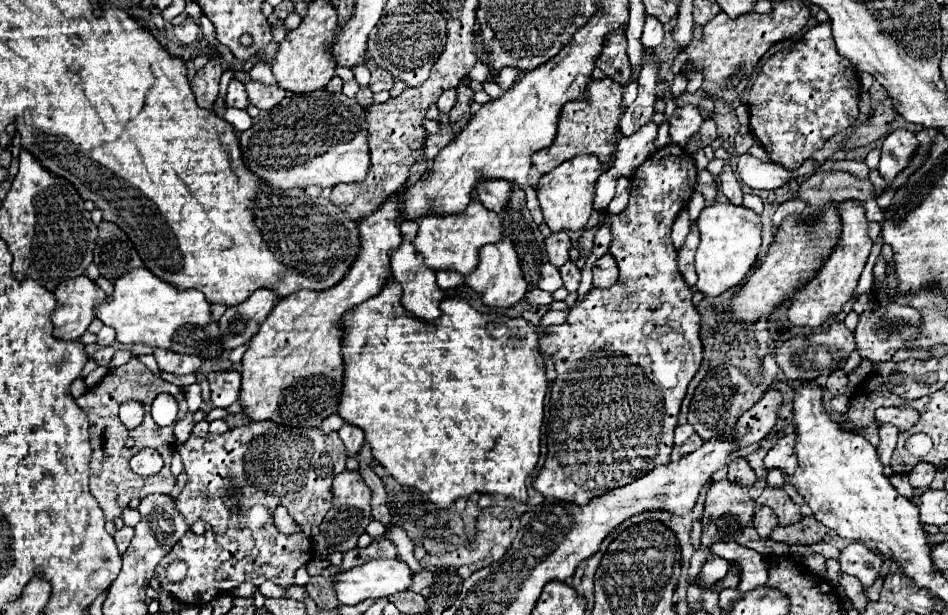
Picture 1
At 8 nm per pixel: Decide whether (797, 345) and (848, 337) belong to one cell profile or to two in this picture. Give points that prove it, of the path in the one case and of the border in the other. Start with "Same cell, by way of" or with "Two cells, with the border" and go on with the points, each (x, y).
Same cell, by way of (843, 331)

